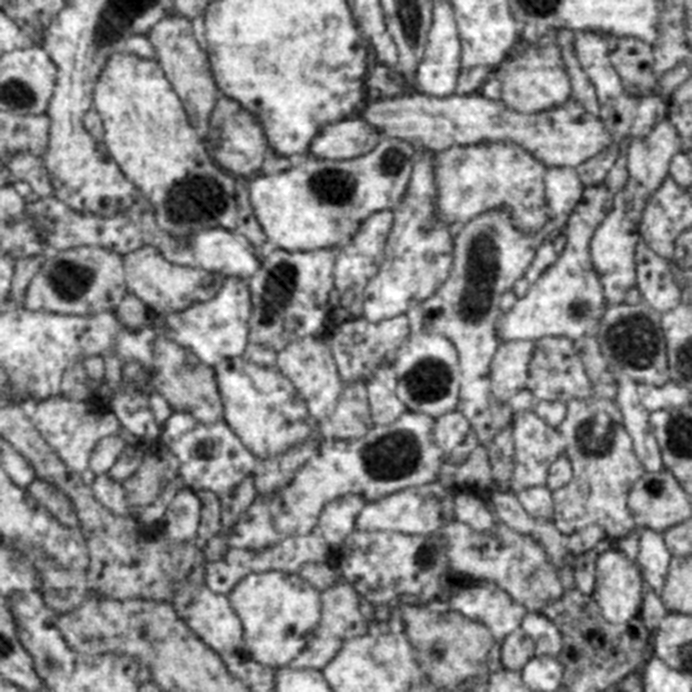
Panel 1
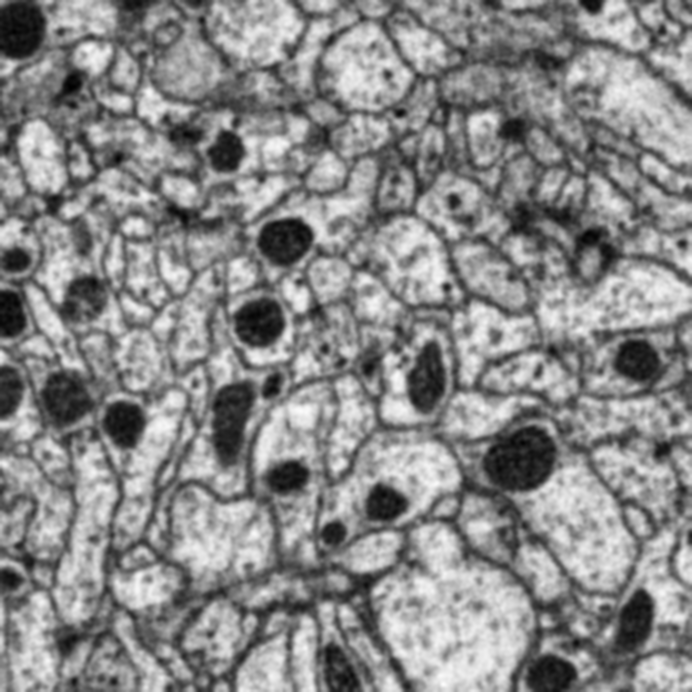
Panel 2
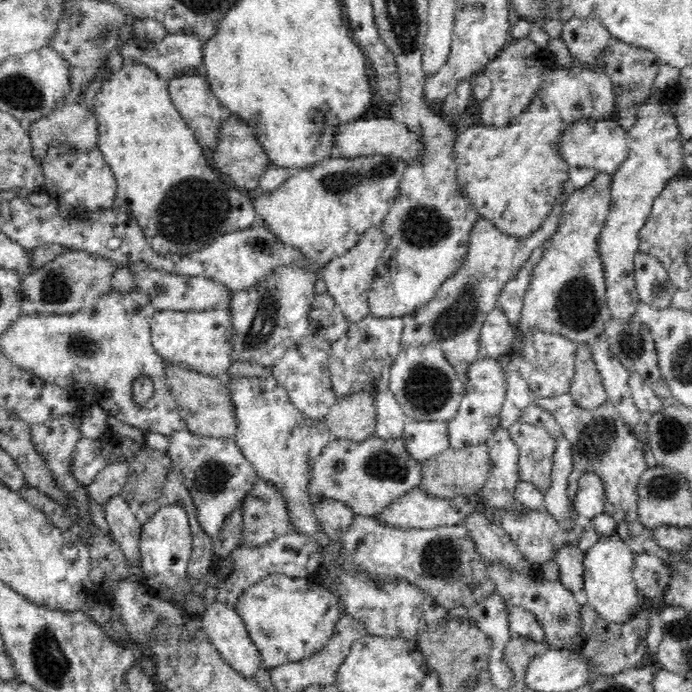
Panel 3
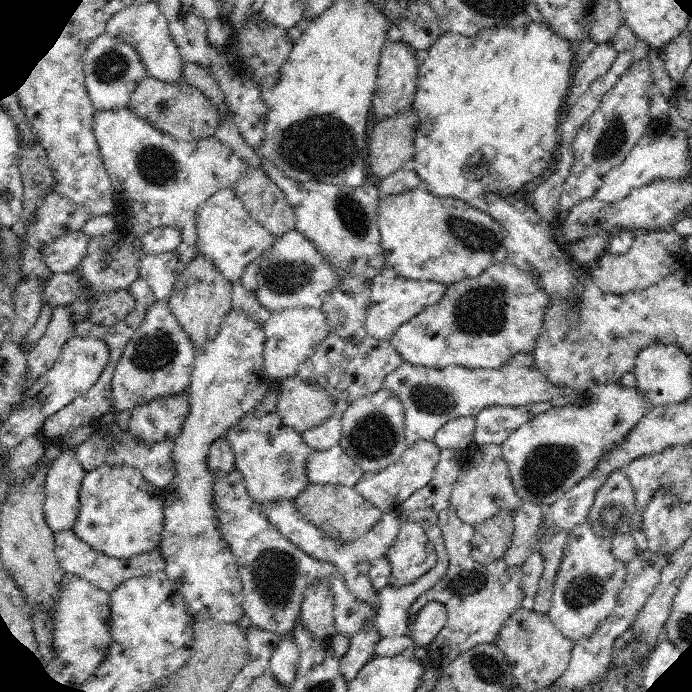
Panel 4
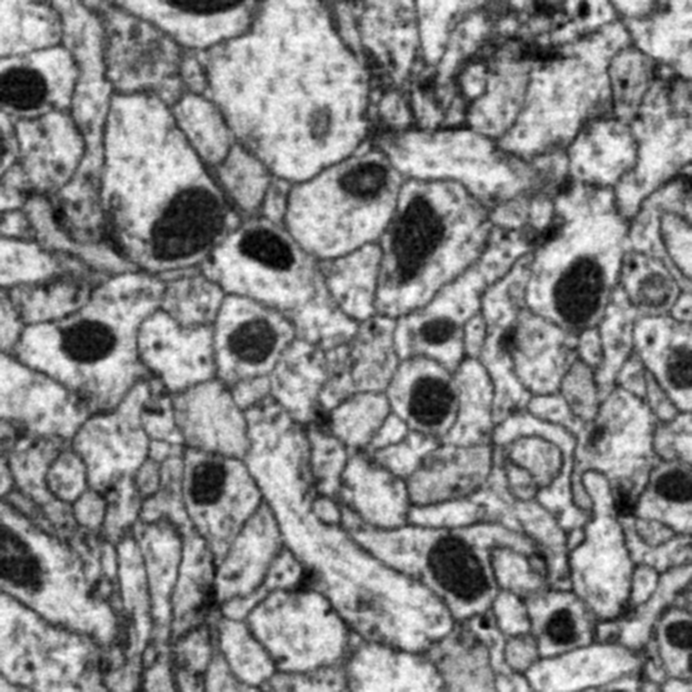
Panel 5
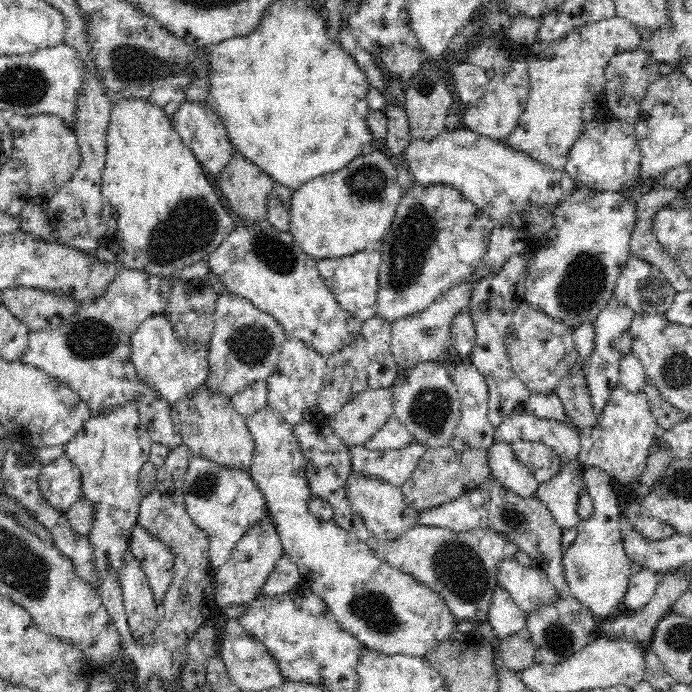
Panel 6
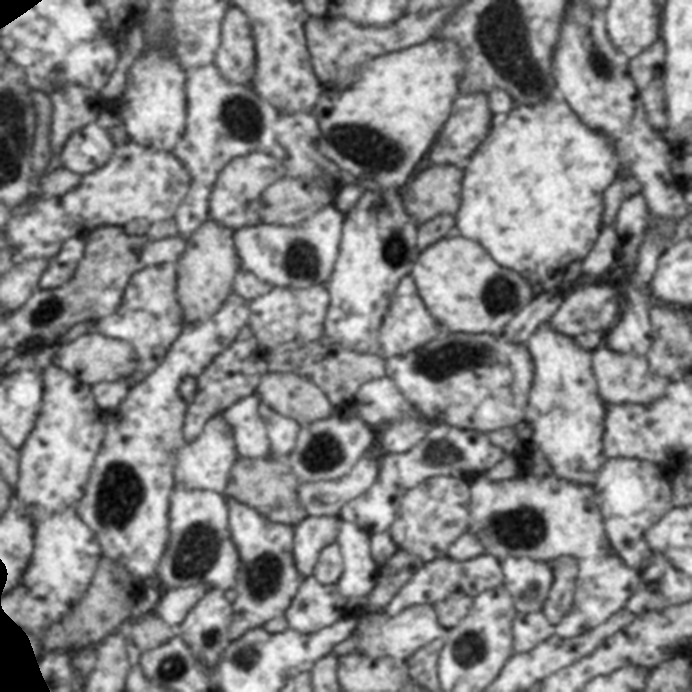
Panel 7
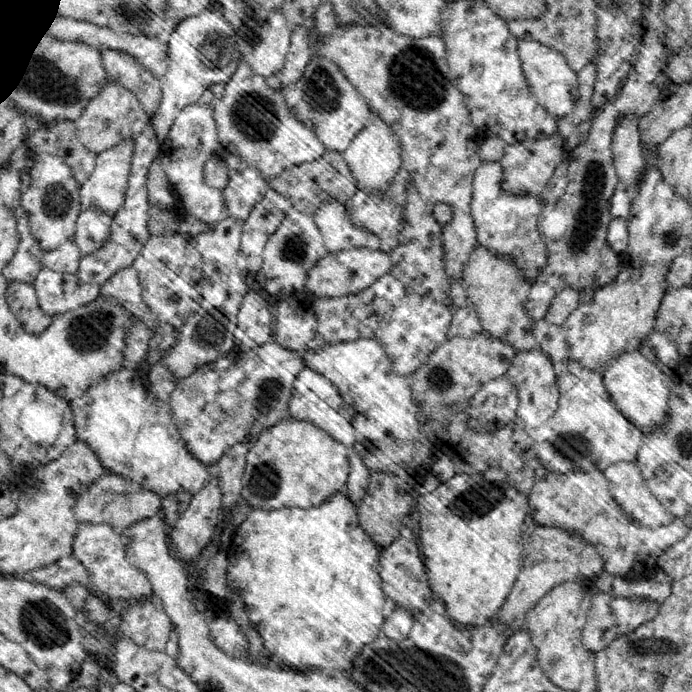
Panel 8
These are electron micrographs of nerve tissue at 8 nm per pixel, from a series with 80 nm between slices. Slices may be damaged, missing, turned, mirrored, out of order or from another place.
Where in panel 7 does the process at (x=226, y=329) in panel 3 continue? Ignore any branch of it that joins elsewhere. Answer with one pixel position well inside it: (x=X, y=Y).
(x=236, y=199)

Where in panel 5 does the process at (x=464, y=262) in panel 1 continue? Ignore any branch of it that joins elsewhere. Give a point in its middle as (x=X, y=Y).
(x=437, y=330)

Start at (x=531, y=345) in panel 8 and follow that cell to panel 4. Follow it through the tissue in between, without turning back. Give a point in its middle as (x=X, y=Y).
(x=201, y=300)

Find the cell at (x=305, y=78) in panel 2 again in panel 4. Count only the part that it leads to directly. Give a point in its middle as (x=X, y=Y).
(x=74, y=556)

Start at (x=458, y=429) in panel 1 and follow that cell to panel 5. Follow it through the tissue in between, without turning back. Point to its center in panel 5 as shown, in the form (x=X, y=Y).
(x=405, y=458)

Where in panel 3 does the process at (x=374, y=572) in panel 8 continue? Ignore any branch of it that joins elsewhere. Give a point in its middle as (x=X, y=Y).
(x=283, y=57)

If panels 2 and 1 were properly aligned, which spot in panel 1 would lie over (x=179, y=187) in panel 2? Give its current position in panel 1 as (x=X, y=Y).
(x=484, y=531)

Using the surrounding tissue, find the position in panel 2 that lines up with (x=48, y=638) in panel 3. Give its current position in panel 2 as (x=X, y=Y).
(x=591, y=8)

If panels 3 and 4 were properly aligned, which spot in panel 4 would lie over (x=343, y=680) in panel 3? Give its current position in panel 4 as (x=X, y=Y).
(x=117, y=589)

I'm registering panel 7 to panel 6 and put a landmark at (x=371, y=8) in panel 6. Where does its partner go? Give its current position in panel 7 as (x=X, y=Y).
(x=659, y=217)

